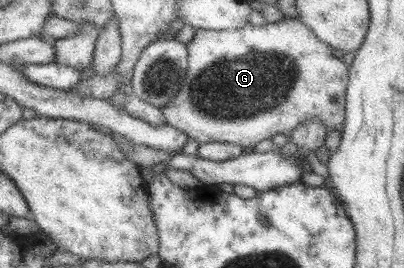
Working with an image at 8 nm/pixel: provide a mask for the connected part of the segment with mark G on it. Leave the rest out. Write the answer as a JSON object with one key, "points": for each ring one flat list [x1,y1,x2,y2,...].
{"points":[[284,18,282,21,276,23,249,24,238,29,224,31,195,29,193,39,187,45,188,50,190,50,190,59,186,82,183,84,178,96,176,96,176,100,164,107,163,111,170,126,184,131,184,133,199,144,210,142,230,143,232,145,239,145,245,150,250,150,258,141,262,141,262,139,270,139,272,136,278,134,289,136,298,125,306,120,318,120,320,124,324,125,326,132,332,130,341,132,342,124,344,124,345,91,347,87,346,65,344,65,341,59,334,57,332,55,333,49,327,43,320,41,300,20]]}

